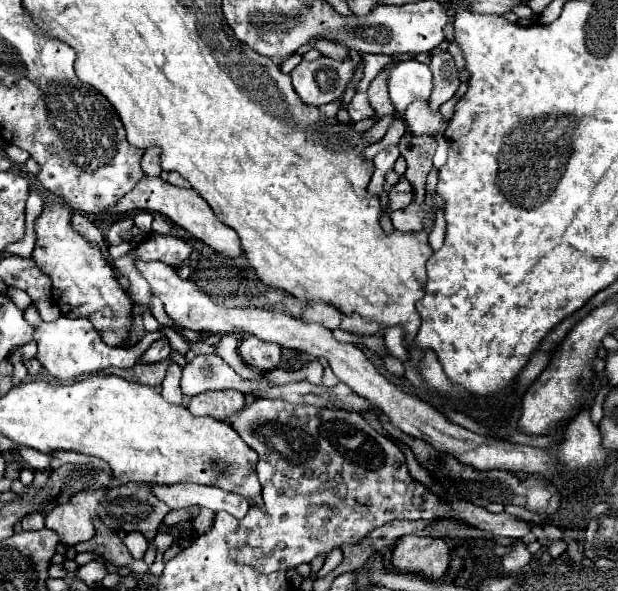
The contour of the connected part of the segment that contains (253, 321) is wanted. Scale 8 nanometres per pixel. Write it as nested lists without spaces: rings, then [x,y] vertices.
[[[135,260],[135,266],[139,268],[141,276],[151,286],[151,292],[163,302],[167,316],[177,322],[183,328],[195,330],[195,332],[213,332],[213,334],[251,334],[259,336],[261,340],[267,340],[271,344],[279,344],[283,348],[293,348],[293,350],[303,350],[311,356],[323,356],[327,358],[333,374],[339,378],[339,382],[347,384],[355,394],[367,398],[371,404],[375,404],[383,414],[389,416],[391,424],[403,430],[405,434],[425,440],[439,452],[453,454],[461,464],[469,464],[477,470],[489,470],[489,468],[503,468],[511,472],[529,472],[529,474],[547,474],[553,464],[551,458],[547,456],[547,450],[531,448],[531,446],[521,446],[521,444],[509,444],[509,442],[497,442],[493,438],[475,434],[467,428],[461,428],[453,424],[443,412],[433,408],[431,404],[419,400],[417,396],[411,396],[397,388],[391,380],[387,380],[375,366],[373,362],[353,344],[343,344],[333,338],[333,334],[319,326],[319,324],[305,324],[301,320],[295,320],[287,314],[281,312],[269,312],[269,310],[255,310],[255,308],[225,308],[219,306],[201,292],[195,282],[191,280],[181,280],[175,272],[175,268],[163,264],[163,262],[143,262]]]

